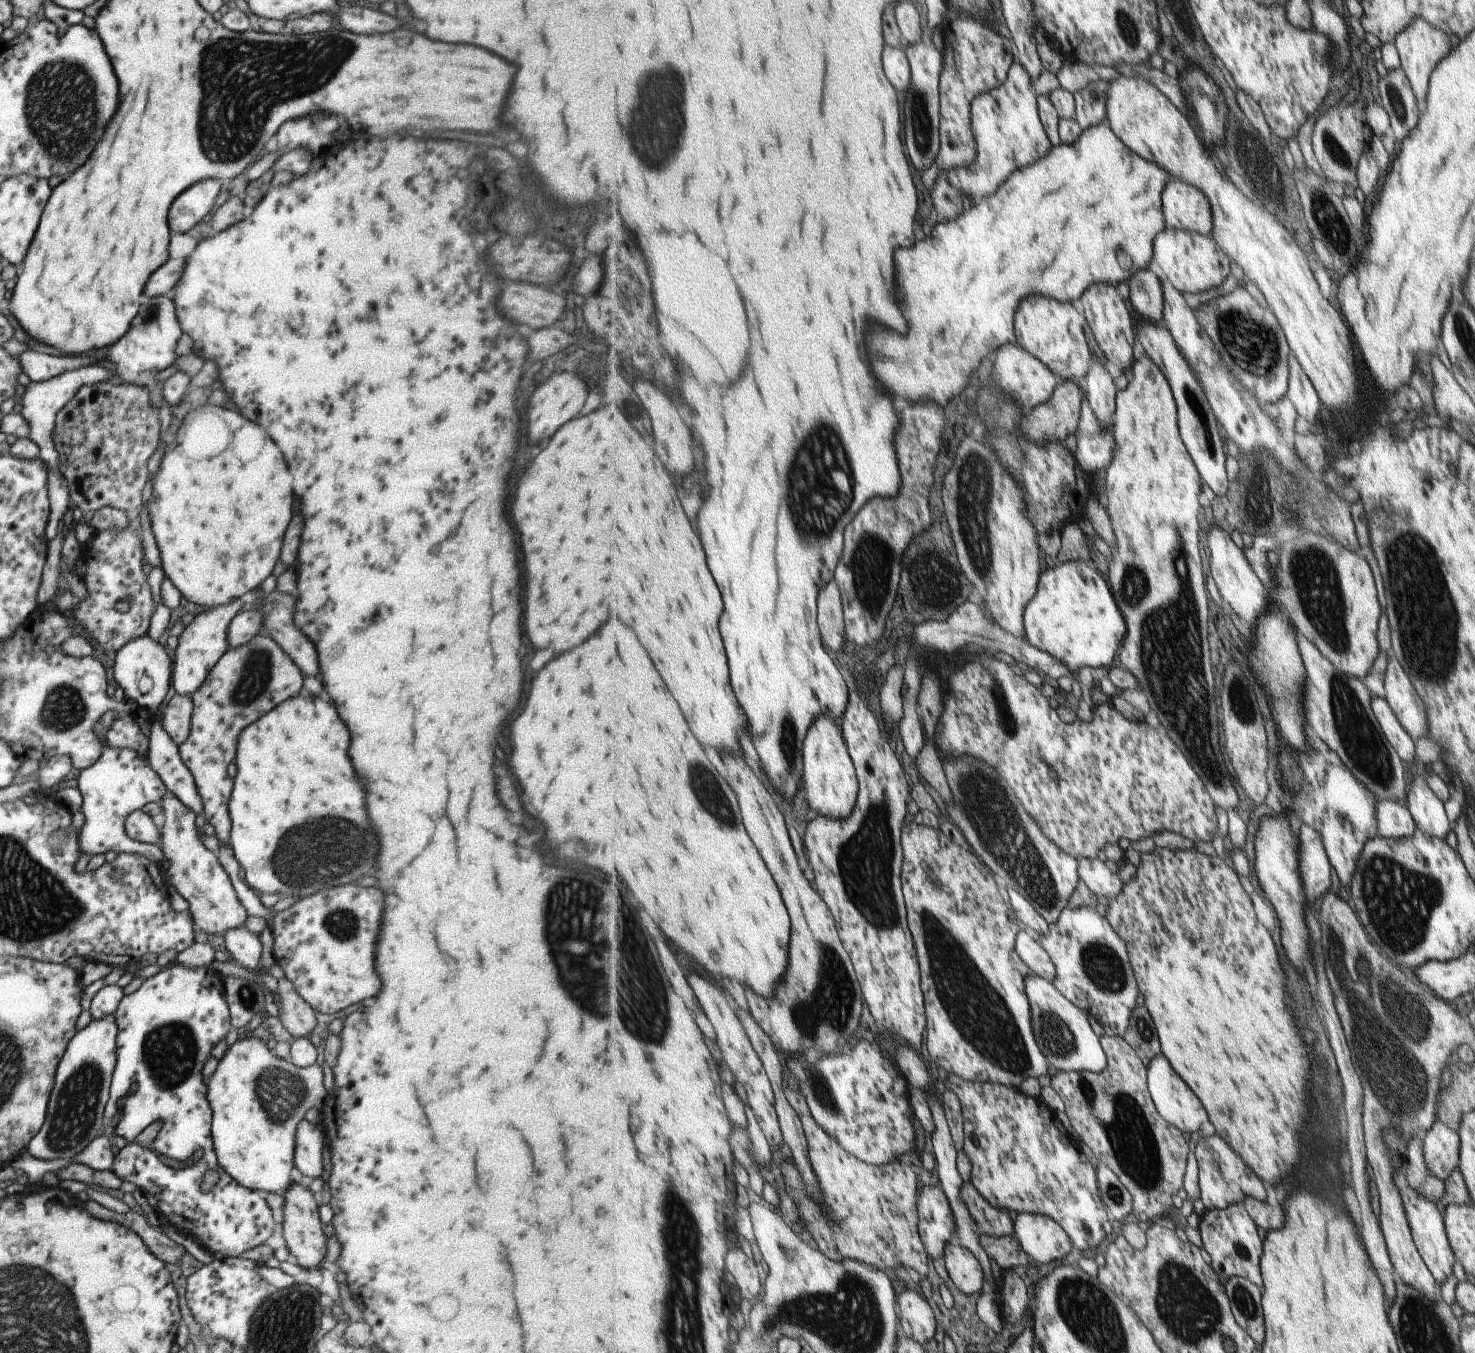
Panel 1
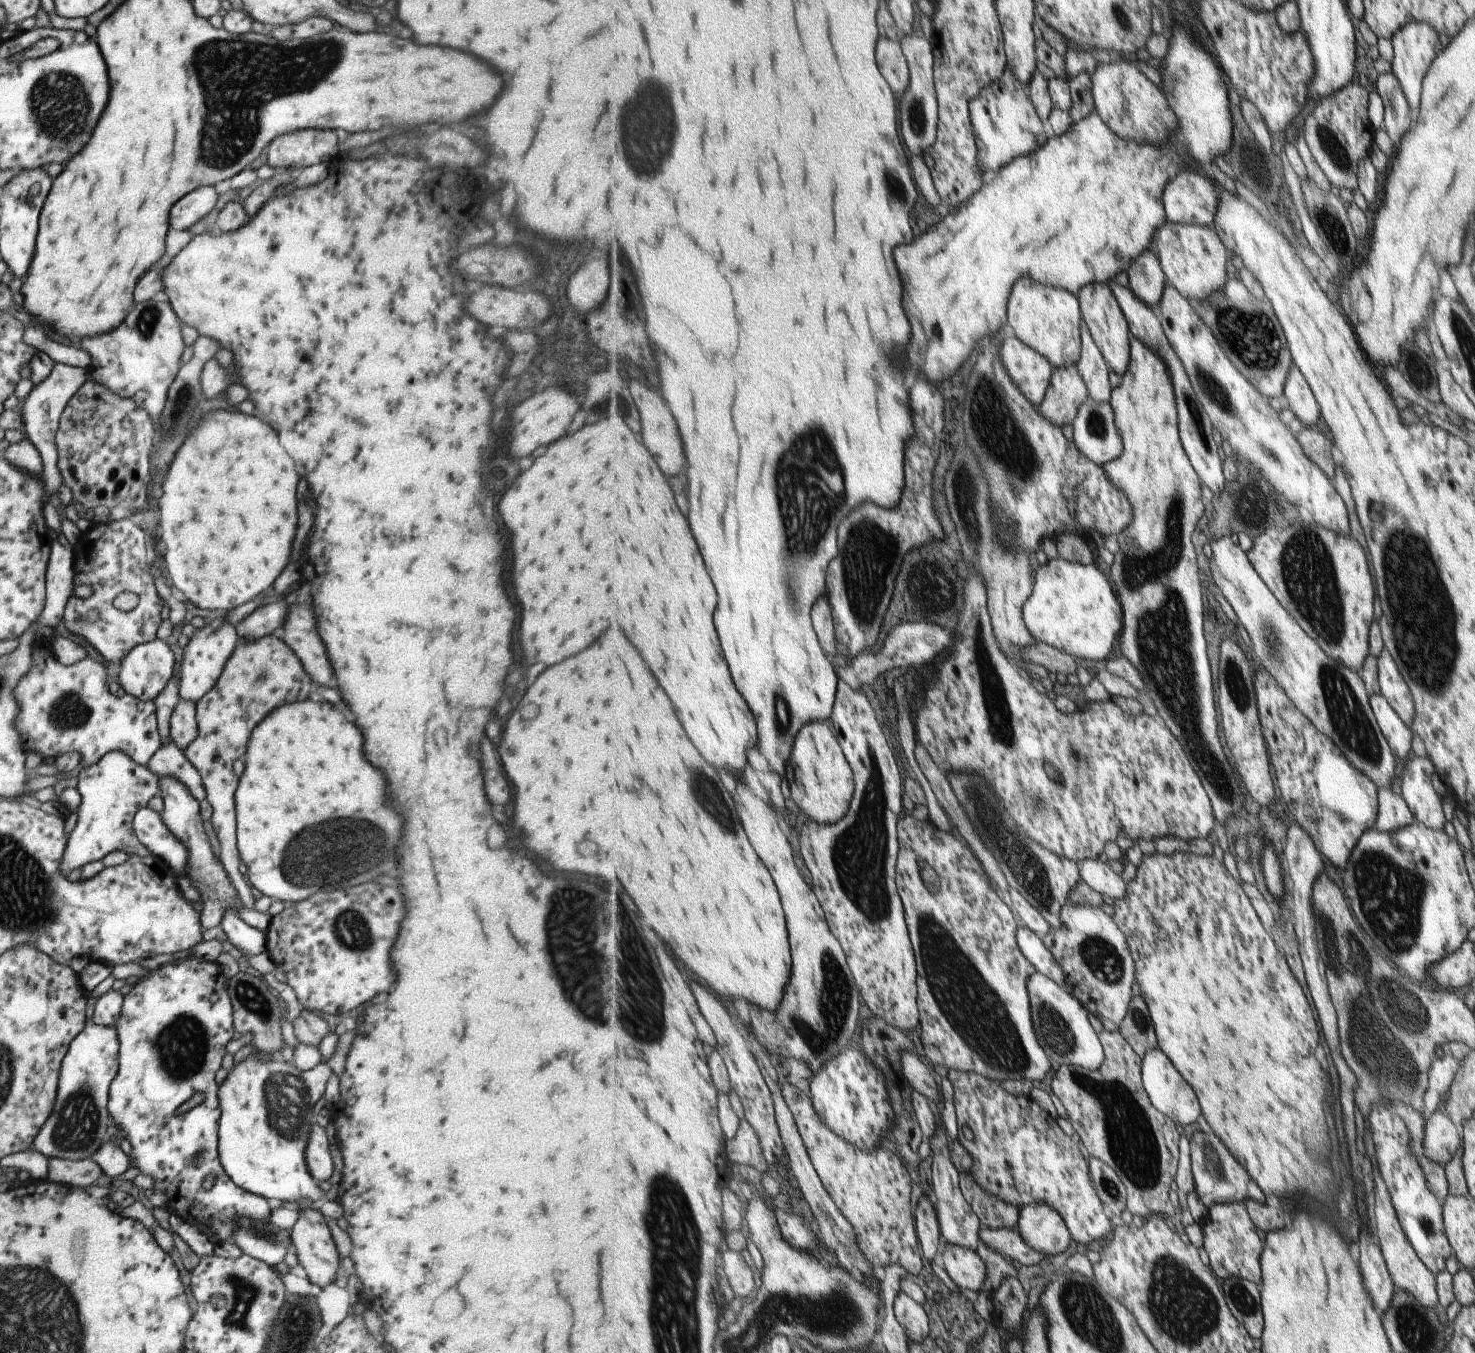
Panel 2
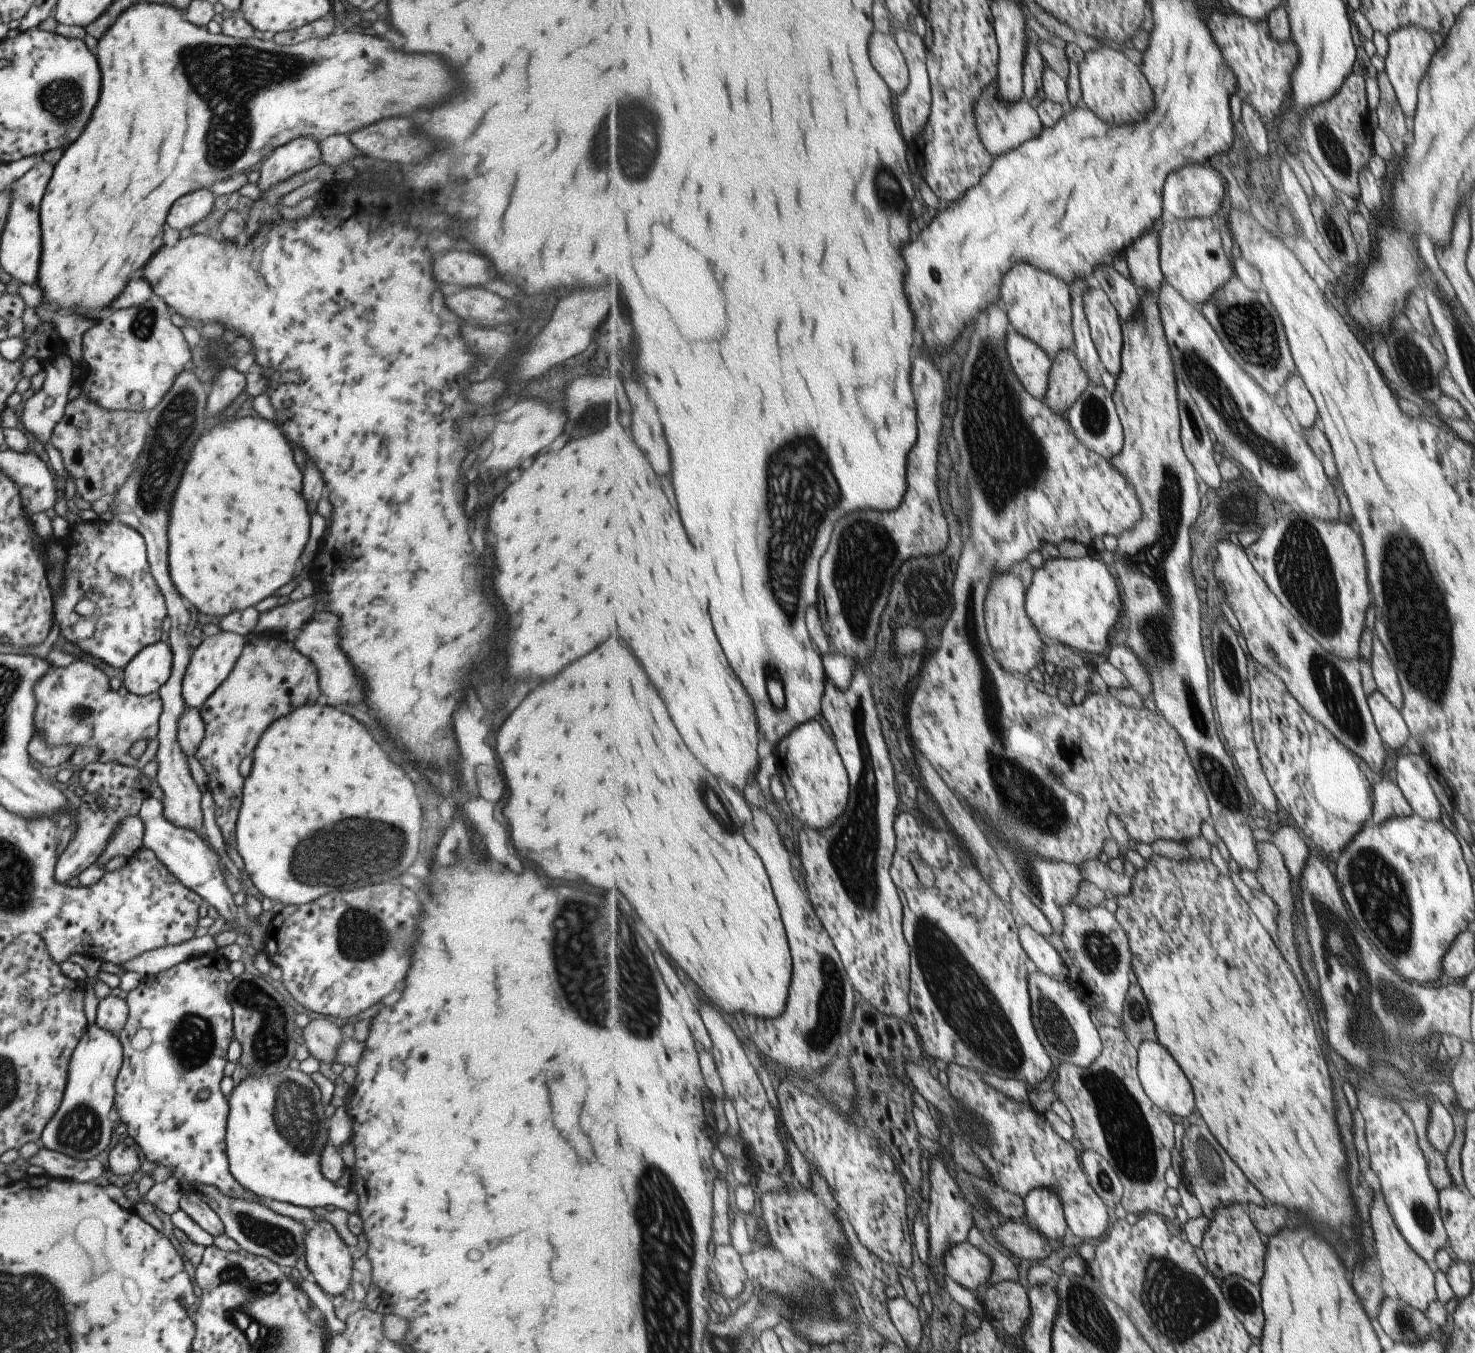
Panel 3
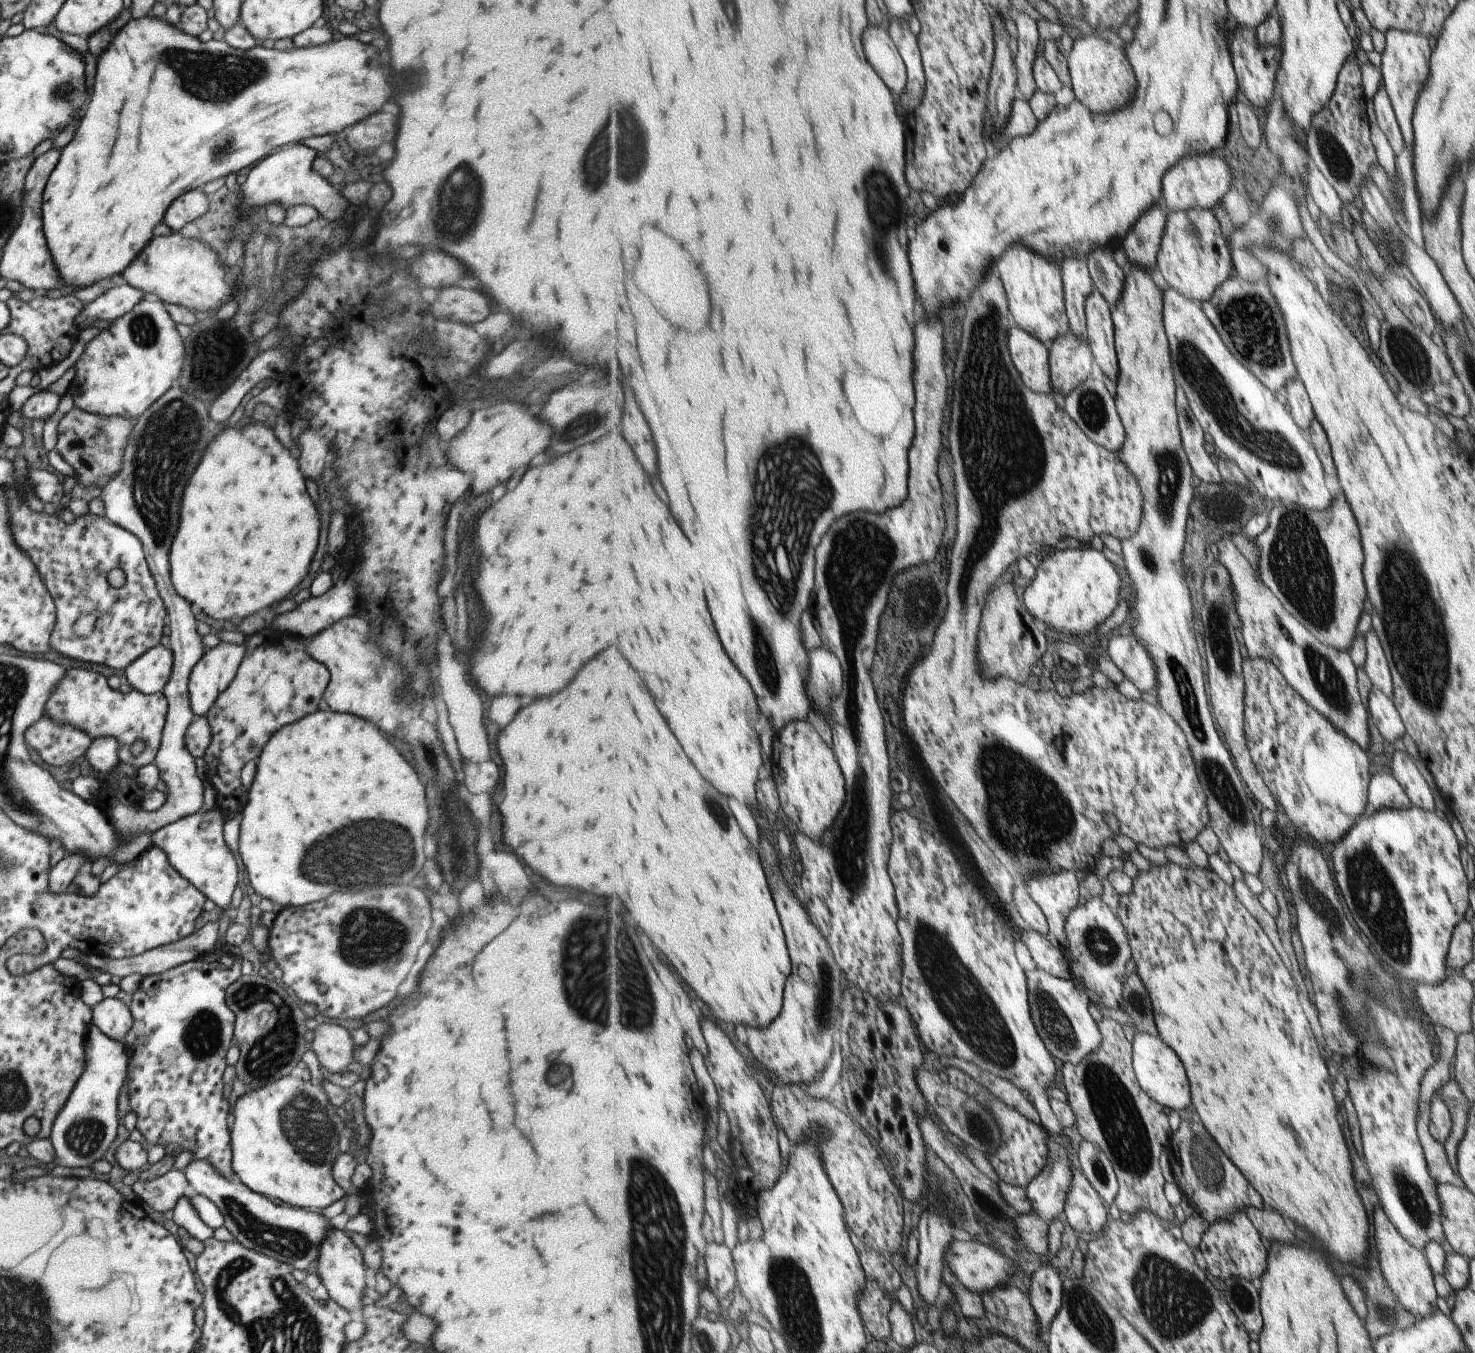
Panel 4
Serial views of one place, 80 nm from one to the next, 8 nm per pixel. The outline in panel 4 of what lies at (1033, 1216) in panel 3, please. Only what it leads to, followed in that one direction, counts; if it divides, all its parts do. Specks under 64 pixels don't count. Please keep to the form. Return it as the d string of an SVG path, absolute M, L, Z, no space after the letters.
M1050 1132L1049 1164L1026 1188L1033 1212L1045 1222L1065 1217L1065 1203L1072 1183L1068 1144Z

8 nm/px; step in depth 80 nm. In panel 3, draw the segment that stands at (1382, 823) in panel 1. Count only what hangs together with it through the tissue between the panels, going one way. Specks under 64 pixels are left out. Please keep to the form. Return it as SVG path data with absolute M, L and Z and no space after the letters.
M1380 778L1373 786L1374 804L1371 820L1380 825L1393 817L1409 817L1413 812L1399 787Z

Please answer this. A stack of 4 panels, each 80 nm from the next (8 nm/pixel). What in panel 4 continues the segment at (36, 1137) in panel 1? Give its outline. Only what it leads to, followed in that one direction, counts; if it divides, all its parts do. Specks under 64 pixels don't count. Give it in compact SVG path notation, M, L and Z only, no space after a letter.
M91 1024L84 1040L83 1050L84 1065L82 1071L76 1078L65 1104L55 1114L47 1136L47 1140L54 1150L54 1160L48 1164L48 1168L53 1168L56 1165L89 1168L93 1162L98 1161L105 1154L109 1144L115 1140L117 1119L121 1116L117 1110L117 1096L121 1092L127 1066L125 1046L119 1041L105 1036L95 1025Z

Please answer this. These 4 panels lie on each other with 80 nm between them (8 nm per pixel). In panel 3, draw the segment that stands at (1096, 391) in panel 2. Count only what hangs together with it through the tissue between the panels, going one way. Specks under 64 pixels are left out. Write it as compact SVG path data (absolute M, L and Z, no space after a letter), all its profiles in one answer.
M1080 279L1071 286L1074 298L1074 332L1076 334L1076 347L1074 352L1080 359L1084 369L1088 371L1090 382L1102 385L1101 373L1104 371L1100 354L1092 337L1090 324L1084 309L1084 292L1092 285L1092 281Z

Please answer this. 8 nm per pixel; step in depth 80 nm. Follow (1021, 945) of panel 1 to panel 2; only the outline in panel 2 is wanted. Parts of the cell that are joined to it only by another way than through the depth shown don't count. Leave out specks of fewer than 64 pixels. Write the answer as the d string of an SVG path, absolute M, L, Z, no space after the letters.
M1022 926L1020 932L1016 934L1017 942L1024 955L1033 963L1034 968L1041 974L1048 976L1057 984L1064 985L1065 974L1055 956L1049 950L1049 944L1039 938L1029 927Z

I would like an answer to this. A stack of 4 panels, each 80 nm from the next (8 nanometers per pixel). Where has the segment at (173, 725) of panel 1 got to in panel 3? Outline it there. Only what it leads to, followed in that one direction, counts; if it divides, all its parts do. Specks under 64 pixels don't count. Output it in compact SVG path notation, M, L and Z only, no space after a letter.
M185 705L178 716L176 724L176 739L184 755L193 756L197 745L204 735L204 724L199 711Z

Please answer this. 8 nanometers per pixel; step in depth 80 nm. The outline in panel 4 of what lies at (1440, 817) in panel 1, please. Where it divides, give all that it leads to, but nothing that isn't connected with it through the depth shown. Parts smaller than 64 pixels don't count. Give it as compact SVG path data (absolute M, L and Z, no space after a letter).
M1395 751L1390 757L1392 774L1408 795L1411 806L1434 812L1436 806L1433 804L1433 796L1415 762L1403 751Z

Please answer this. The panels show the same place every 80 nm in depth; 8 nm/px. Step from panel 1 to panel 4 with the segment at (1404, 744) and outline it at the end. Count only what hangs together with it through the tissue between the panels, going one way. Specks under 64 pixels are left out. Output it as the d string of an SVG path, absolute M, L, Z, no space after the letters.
M1372 688L1364 703L1367 706L1372 725L1382 740L1395 742L1395 740L1402 738L1406 732L1399 713L1395 710L1389 697L1386 697L1379 689Z

